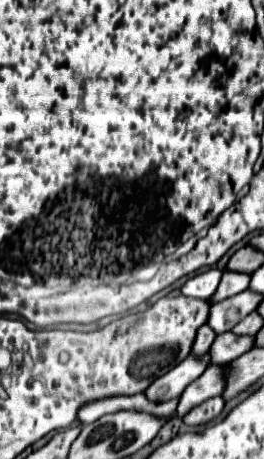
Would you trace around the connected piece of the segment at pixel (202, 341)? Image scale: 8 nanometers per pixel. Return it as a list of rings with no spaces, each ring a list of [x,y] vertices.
[[[208,325],[200,327],[200,331],[196,335],[196,341],[194,341],[194,347],[192,347],[192,353],[196,353],[196,355],[206,353],[210,349],[210,345],[214,343],[214,337],[216,337],[216,333]]]

